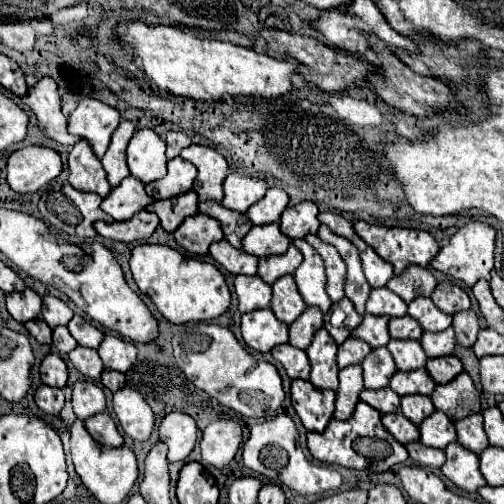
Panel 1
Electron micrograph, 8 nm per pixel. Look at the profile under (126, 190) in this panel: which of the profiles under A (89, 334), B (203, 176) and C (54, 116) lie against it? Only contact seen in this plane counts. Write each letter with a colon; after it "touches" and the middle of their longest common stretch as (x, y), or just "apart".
A: apart
B: apart
C: apart

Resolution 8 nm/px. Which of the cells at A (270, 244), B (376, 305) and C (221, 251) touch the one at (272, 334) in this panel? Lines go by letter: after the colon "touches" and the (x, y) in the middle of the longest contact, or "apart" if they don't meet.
A: apart
B: apart
C: apart

